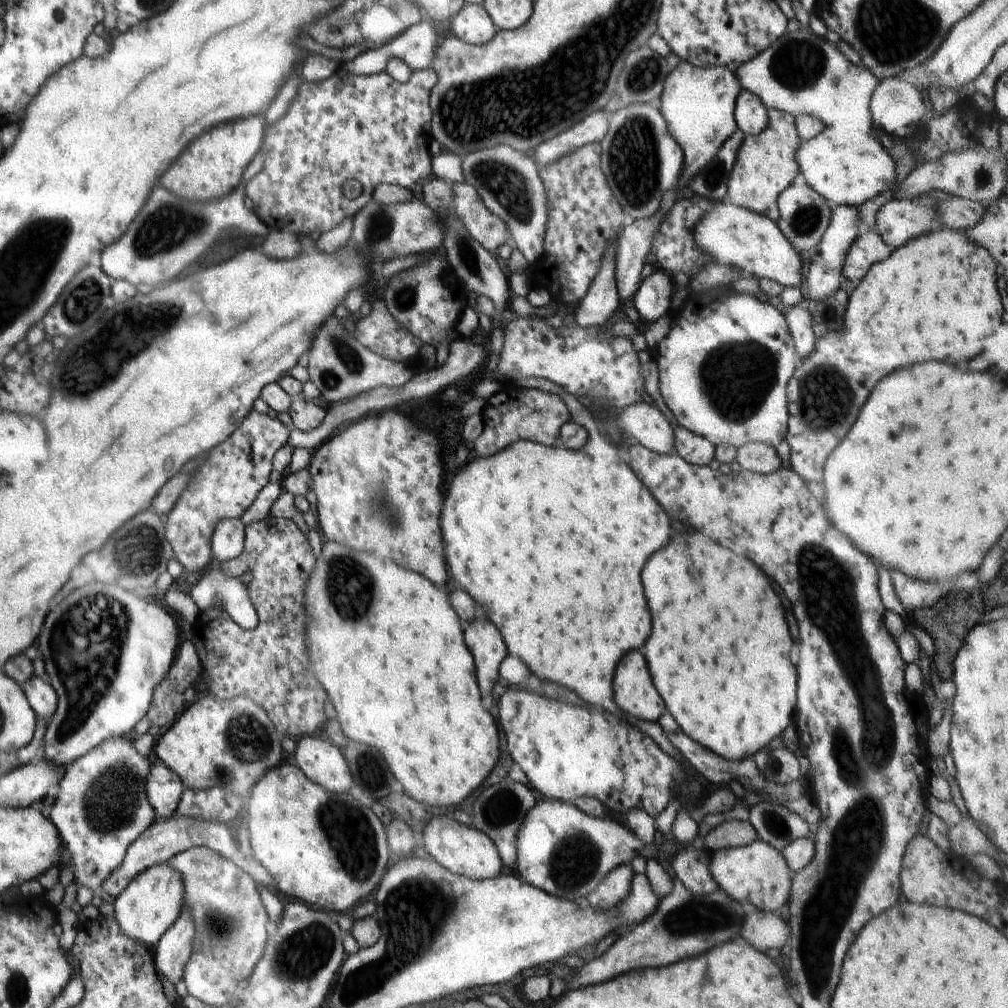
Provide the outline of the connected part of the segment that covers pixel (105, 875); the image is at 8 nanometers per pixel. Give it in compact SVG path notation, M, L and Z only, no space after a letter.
M128 735L107 739L84 757L74 760L66 768L59 783L60 793L55 798L53 807L47 810L54 826L61 832L62 841L66 842L76 881L94 891L121 867L128 856L129 847L156 820L156 815L148 805L145 790L151 764L148 758L138 754L133 748L133 738L133 735Z

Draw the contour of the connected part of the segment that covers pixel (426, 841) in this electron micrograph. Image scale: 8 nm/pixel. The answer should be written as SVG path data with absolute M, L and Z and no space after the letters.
M436 816L424 828L424 834L419 836L419 841L434 862L444 866L446 870L466 876L470 880L497 878L504 870L502 858L492 842L480 830L473 826L464 826L460 822L446 816Z

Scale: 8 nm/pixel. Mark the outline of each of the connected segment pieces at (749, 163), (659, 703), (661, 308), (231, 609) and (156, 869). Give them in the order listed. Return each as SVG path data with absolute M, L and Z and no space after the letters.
M768 109L768 126L761 134L746 135L736 156L728 184L726 202L752 210L773 222L780 218L778 196L791 186L800 168L796 164L796 150L801 144L794 116L775 109Z
M632 650L620 658L613 690L620 712L626 712L636 719L658 722L666 712L664 700L652 684L646 660L638 650Z
M656 269L636 290L635 308L640 317L655 322L671 309L674 281L662 270Z
M214 564L210 573L190 590L190 598L200 611L222 606L232 623L243 630L254 630L258 626L256 608L250 600L247 586L239 578L226 576L220 564Z
M160 862L130 880L126 889L114 900L114 916L122 934L134 938L134 942L140 942L143 946L154 946L158 945L170 926L174 926L184 905L182 874L172 870L168 862Z

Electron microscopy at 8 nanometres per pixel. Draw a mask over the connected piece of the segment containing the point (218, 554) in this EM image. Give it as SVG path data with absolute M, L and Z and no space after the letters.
M228 518L218 522L210 548L212 556L220 563L237 558L242 554L245 546L245 527L239 518Z

